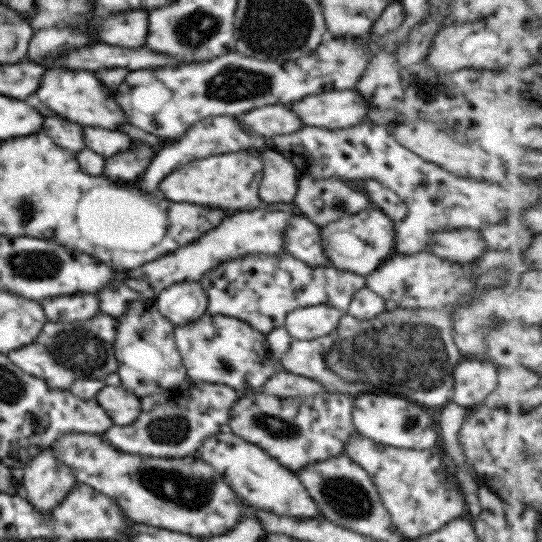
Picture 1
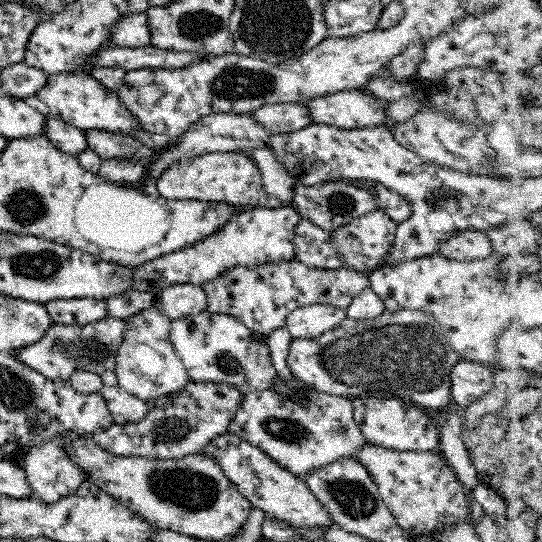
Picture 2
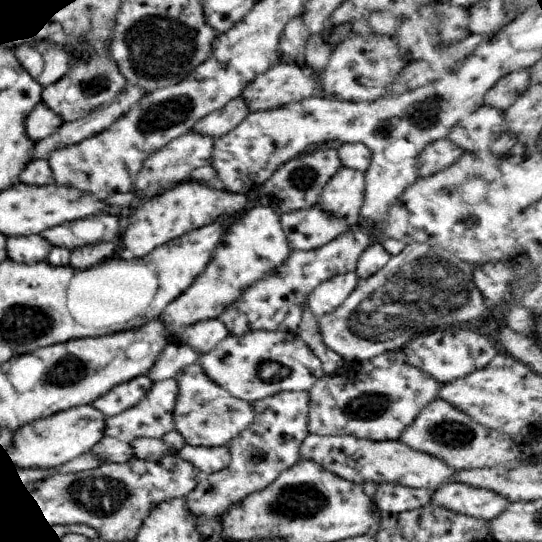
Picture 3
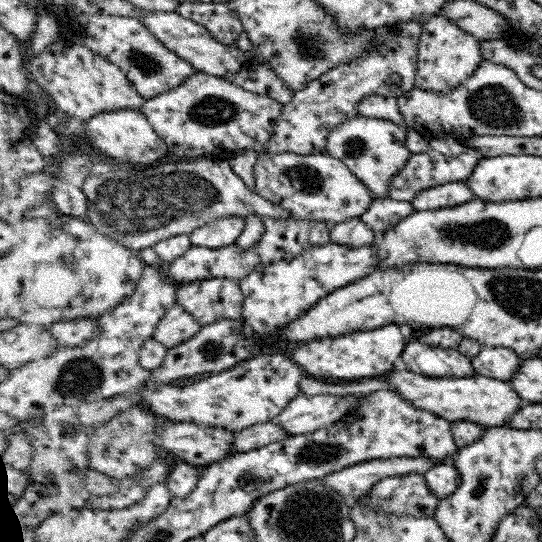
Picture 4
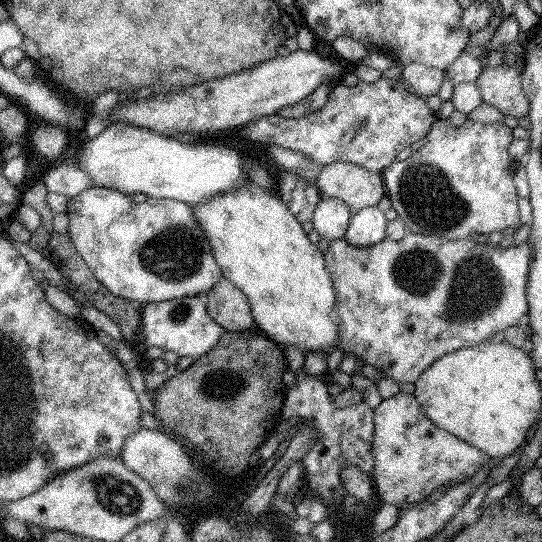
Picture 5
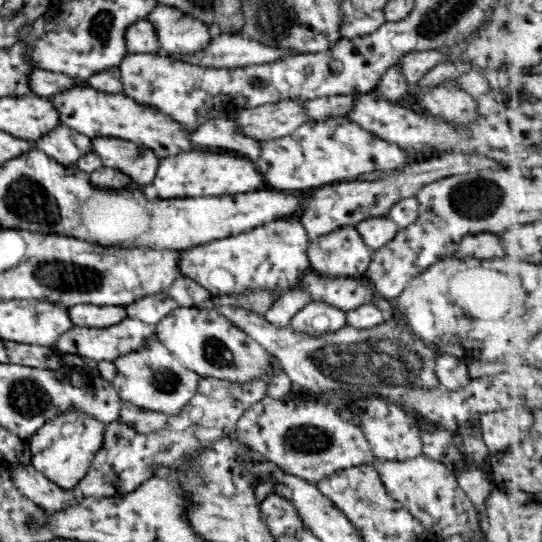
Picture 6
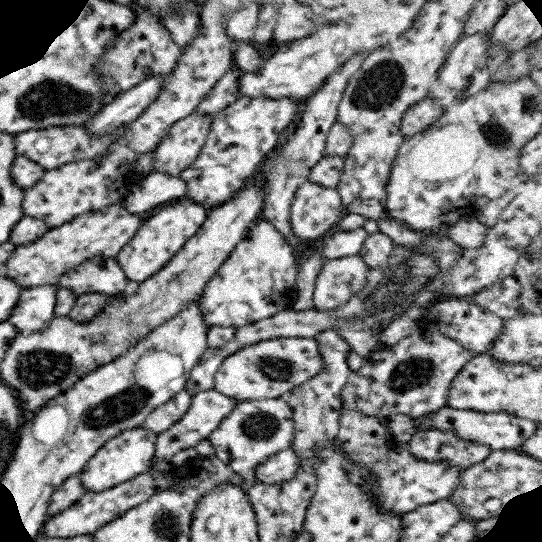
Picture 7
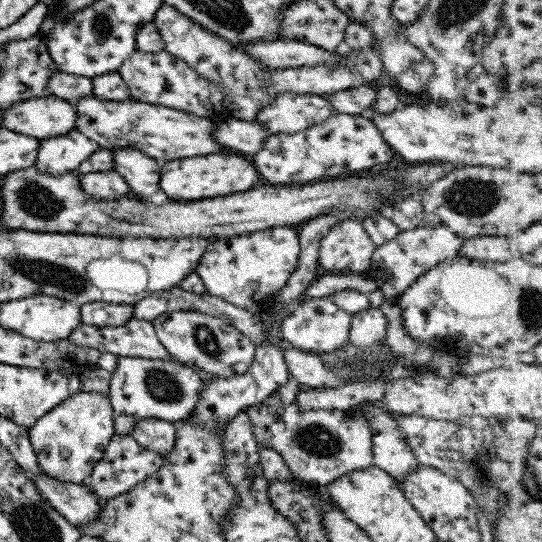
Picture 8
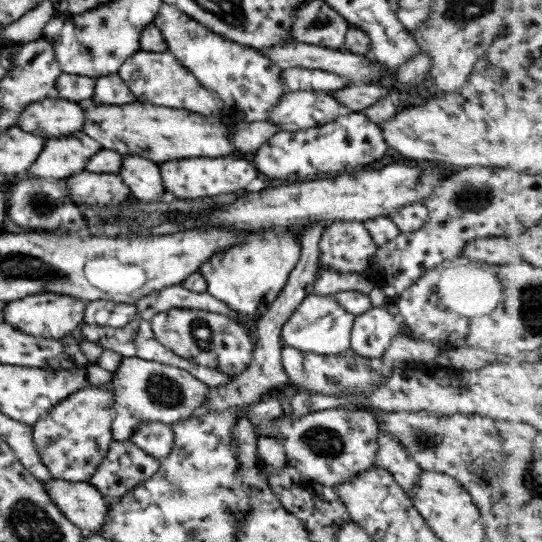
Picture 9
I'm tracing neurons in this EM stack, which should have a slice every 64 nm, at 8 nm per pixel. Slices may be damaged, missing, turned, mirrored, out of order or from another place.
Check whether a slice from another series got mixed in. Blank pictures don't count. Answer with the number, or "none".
5

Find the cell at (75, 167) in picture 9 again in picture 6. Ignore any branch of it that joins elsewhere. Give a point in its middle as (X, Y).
(63, 144)

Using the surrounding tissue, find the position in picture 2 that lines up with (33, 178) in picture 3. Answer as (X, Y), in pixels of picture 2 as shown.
(102, 79)

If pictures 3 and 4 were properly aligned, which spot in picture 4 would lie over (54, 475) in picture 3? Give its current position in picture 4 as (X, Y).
(539, 141)

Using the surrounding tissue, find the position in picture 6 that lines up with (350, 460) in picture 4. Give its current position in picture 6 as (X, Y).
(226, 71)

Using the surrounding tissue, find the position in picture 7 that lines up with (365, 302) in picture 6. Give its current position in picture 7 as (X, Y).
(363, 235)

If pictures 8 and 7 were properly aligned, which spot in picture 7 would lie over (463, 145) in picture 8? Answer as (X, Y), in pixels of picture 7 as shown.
(338, 51)

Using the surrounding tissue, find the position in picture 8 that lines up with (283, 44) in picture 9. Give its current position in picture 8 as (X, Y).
(283, 44)

